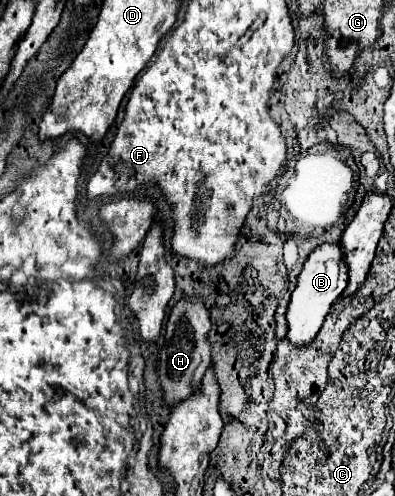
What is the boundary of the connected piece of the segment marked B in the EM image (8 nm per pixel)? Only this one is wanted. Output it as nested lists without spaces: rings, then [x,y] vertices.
[[[338,244],[318,246],[304,262],[304,268],[298,276],[298,284],[290,296],[288,310],[286,310],[286,324],[288,324],[286,340],[296,348],[312,344],[316,334],[320,332],[320,326],[322,326],[330,306],[342,294],[344,288],[346,288],[346,266],[342,266],[340,246]]]

